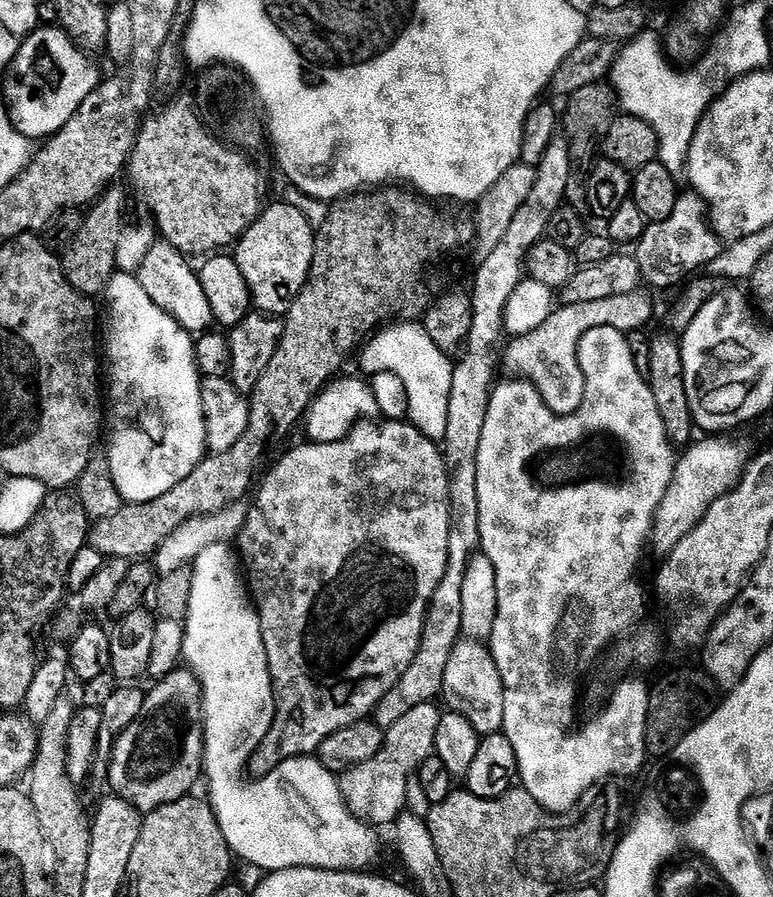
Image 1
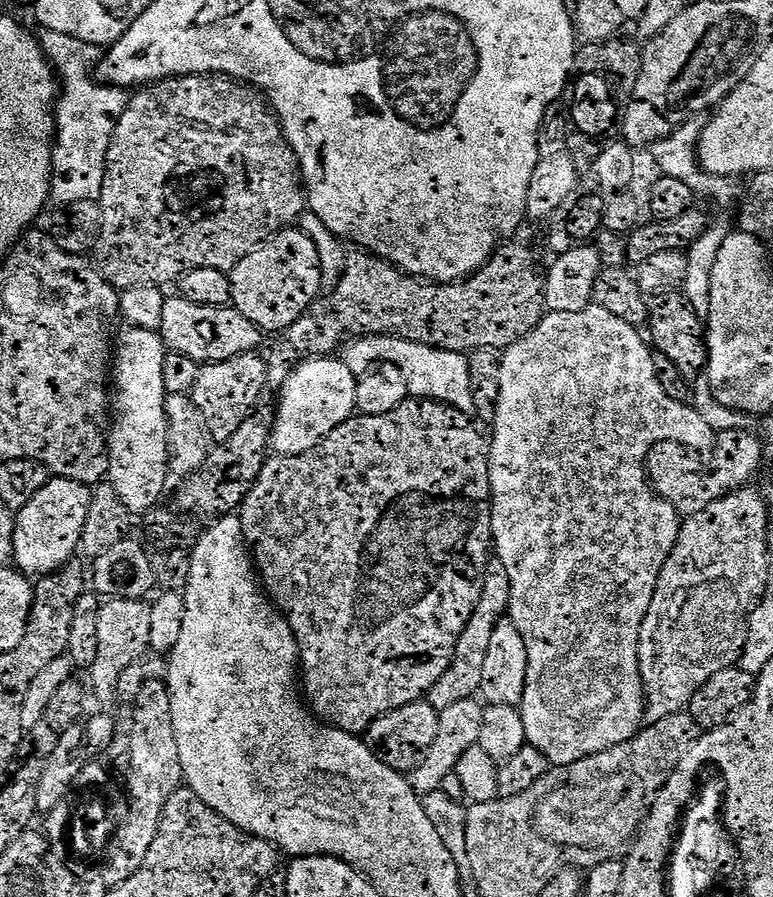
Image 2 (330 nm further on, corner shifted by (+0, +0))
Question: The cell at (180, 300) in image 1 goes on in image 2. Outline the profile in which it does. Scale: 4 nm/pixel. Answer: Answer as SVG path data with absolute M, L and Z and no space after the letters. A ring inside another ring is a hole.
M179 294L169 295L164 301L159 335L171 351L186 354L186 358L194 358L201 366L257 351L262 339L260 328L254 326L254 322L250 322L250 318L246 318L237 308L198 306Z

